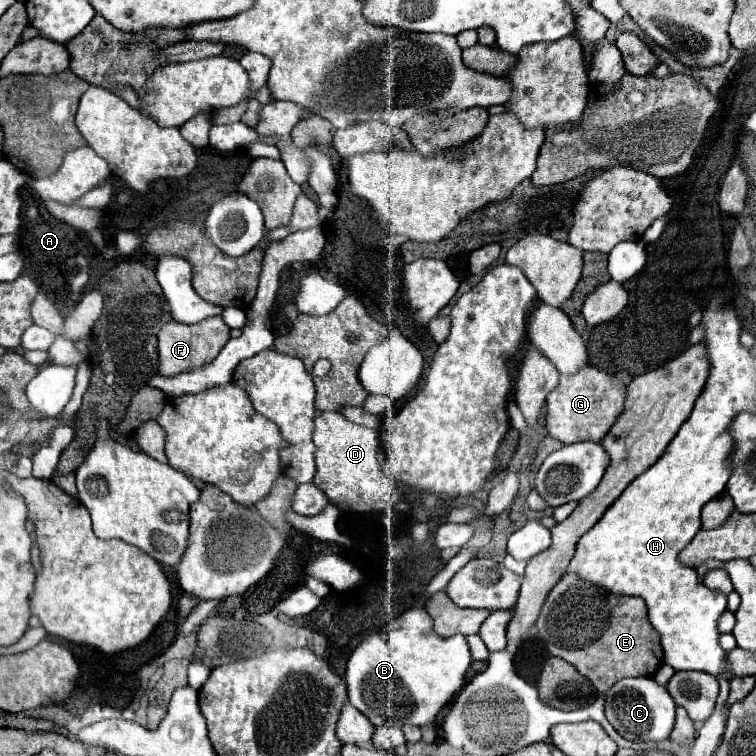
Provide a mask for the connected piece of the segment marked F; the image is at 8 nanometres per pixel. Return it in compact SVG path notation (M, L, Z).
M219 316L205 318L203 322L197 322L193 326L185 326L185 324L171 320L159 330L157 340L159 340L159 348L157 348L159 374L161 376L177 376L181 372L191 372L191 370L197 370L197 368L211 364L211 360L217 358L219 350L229 340L229 326Z

